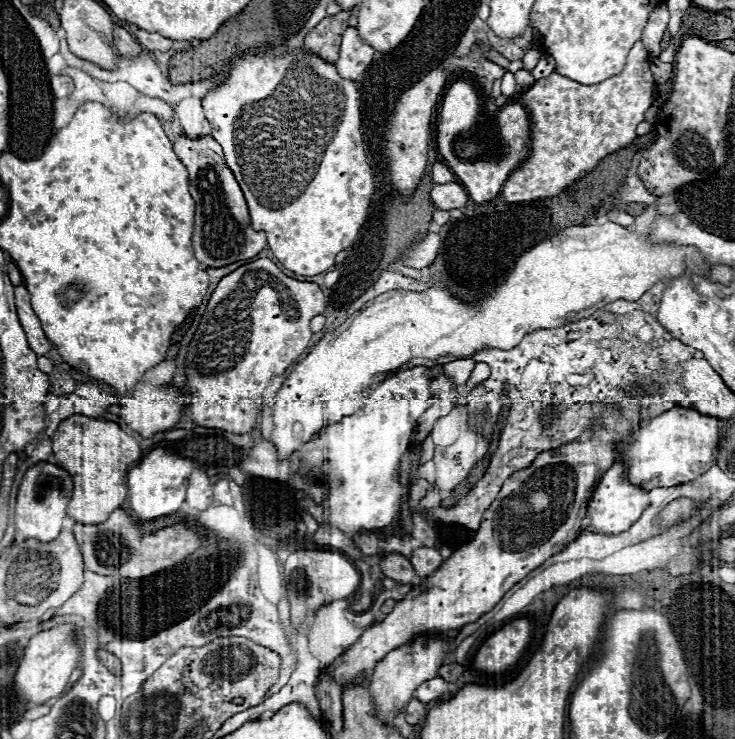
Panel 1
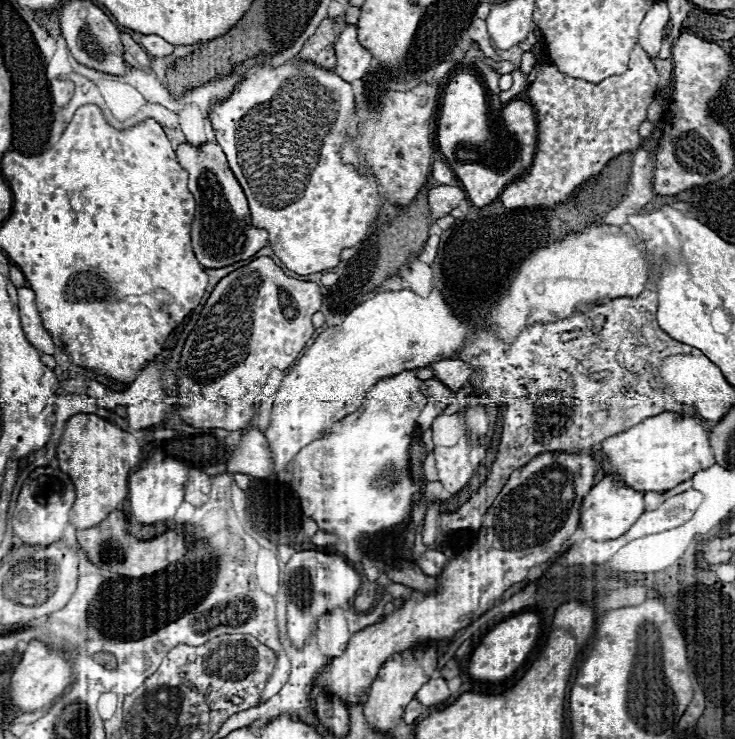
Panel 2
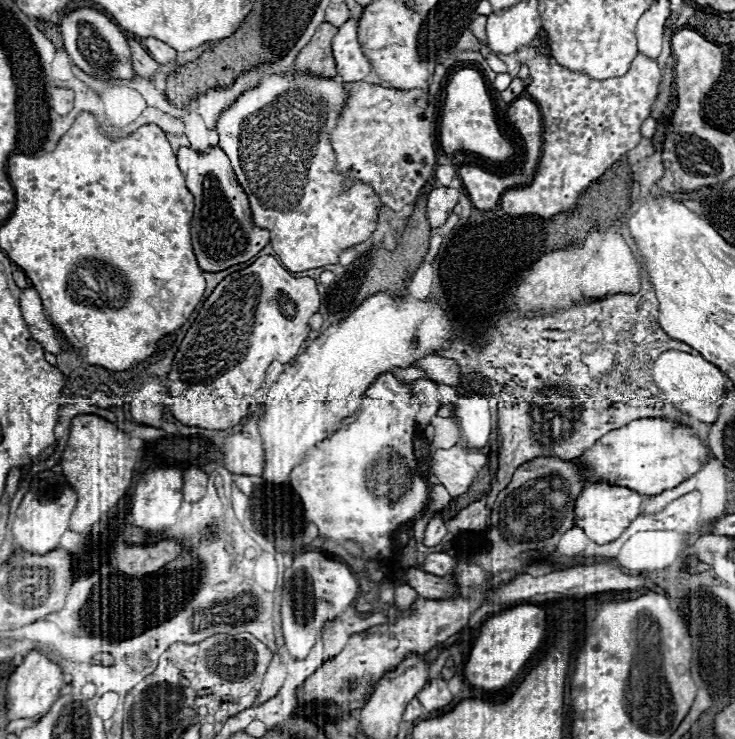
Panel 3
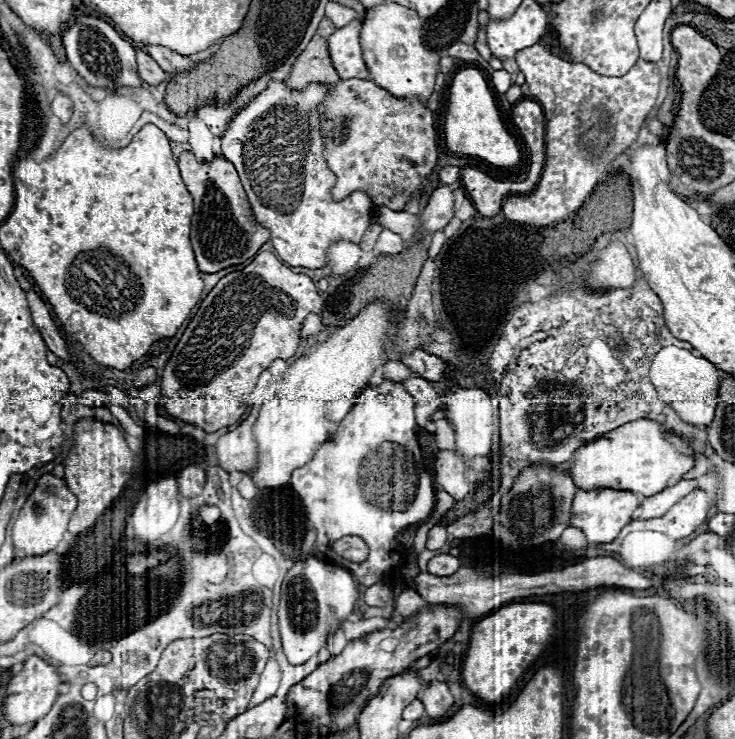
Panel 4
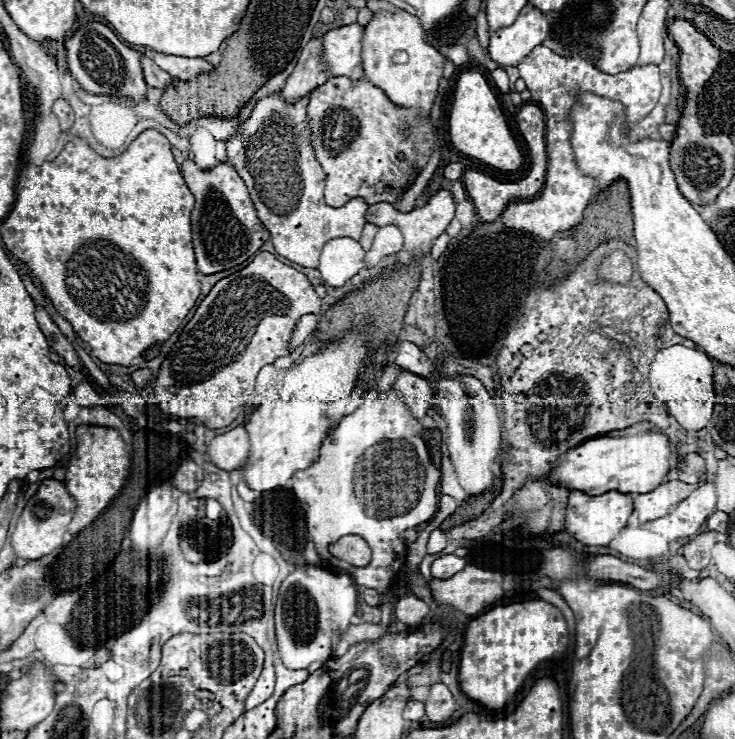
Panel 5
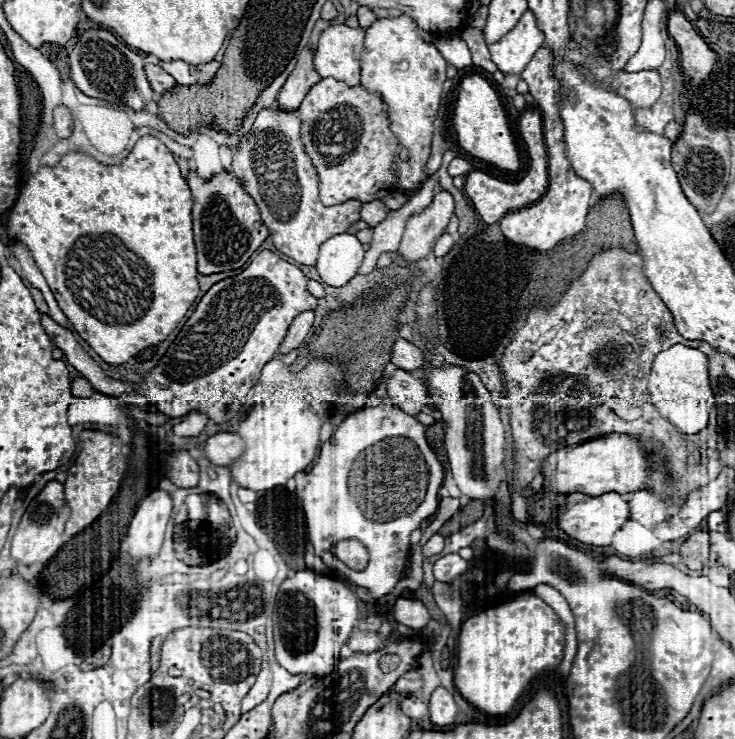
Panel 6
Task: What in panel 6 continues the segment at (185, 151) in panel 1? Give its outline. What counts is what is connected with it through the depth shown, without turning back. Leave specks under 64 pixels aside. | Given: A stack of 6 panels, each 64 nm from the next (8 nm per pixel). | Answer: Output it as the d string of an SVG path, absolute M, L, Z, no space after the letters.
M188 172L188 184L194 194L192 230L198 250L198 272L218 274L224 270L240 268L270 236L268 228L260 220L254 200L230 172L218 172L208 180L200 178L196 172Z

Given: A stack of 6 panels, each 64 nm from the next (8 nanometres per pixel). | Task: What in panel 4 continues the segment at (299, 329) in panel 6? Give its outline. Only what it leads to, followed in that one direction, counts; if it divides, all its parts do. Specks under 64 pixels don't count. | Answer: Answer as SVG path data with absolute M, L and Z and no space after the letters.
M308 314L304 320L304 328L302 328L302 336L312 336L312 334L320 334L322 330L322 320L318 314Z

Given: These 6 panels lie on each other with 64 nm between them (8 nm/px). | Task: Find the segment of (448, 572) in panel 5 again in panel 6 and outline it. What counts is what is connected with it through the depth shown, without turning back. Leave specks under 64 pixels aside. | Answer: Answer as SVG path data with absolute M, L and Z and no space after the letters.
M448 554L434 564L434 578L440 582L452 582L456 576L464 574L466 570L468 562L464 558L460 558L458 554Z

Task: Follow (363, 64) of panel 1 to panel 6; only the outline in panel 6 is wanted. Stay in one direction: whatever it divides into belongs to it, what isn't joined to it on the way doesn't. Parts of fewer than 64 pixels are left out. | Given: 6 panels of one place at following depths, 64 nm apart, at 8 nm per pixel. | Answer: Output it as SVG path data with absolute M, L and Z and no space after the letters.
M346 24L330 26L320 34L314 54L314 66L320 76L344 80L350 86L360 82L360 54L364 44L364 30Z

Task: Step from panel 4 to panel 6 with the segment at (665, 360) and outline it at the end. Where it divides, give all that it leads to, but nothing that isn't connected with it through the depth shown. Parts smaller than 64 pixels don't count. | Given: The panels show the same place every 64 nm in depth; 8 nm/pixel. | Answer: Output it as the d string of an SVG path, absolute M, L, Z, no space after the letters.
M674 344L672 348L658 352L648 376L648 392L658 412L668 418L682 434L696 434L704 430L714 406L706 354L684 344Z

